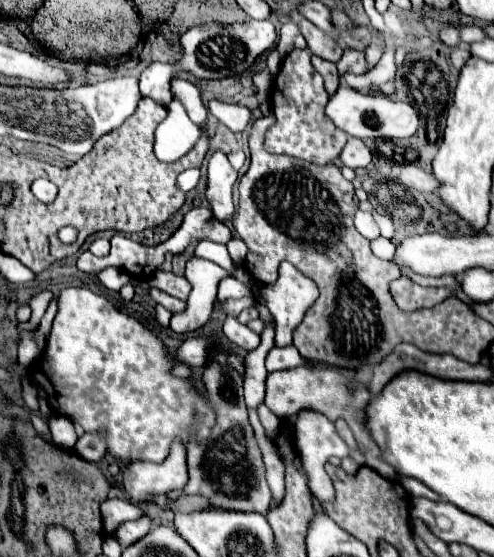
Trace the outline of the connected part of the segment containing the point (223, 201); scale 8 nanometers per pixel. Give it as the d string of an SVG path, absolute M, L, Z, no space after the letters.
M214 151L210 165L208 165L208 179L206 179L206 199L212 209L212 217L216 221L230 221L234 217L234 203L232 203L232 185L238 173L230 167L228 157L222 151Z

